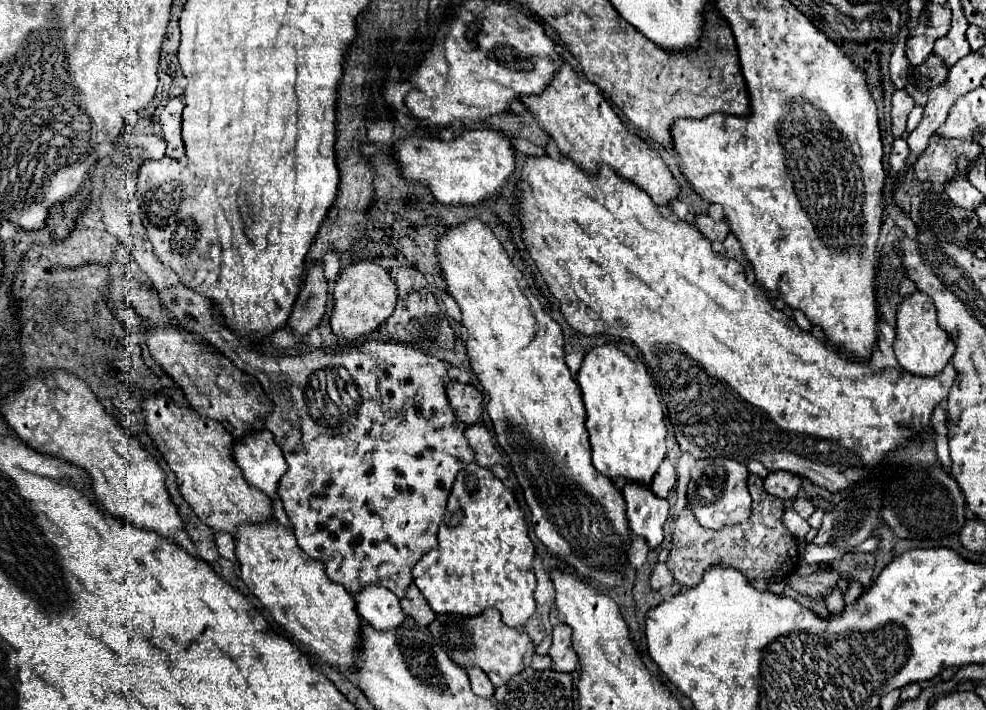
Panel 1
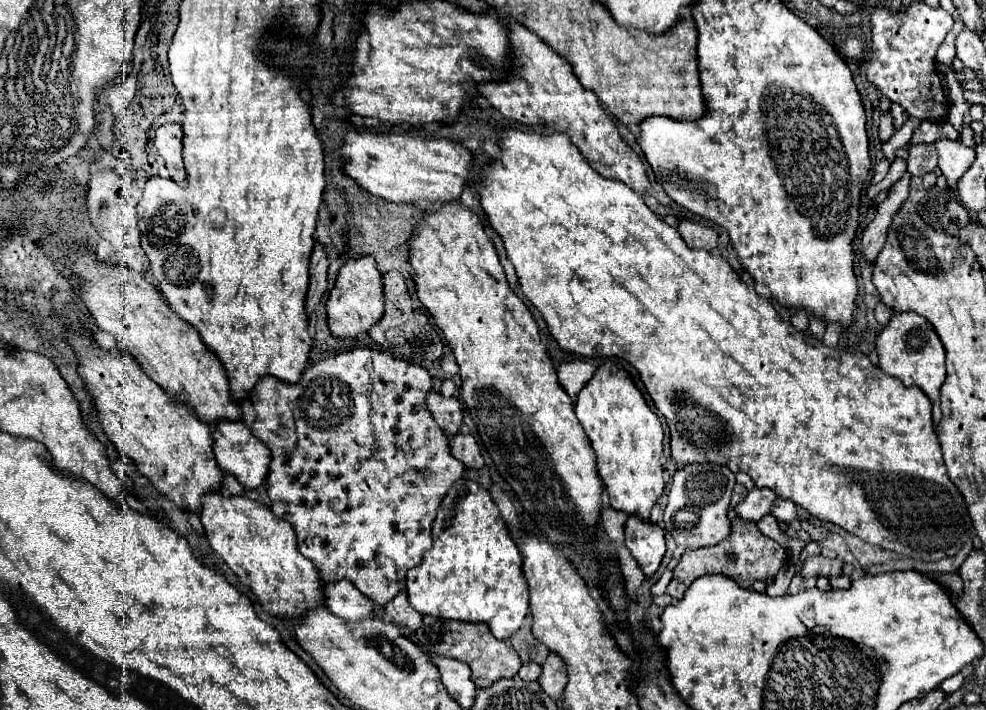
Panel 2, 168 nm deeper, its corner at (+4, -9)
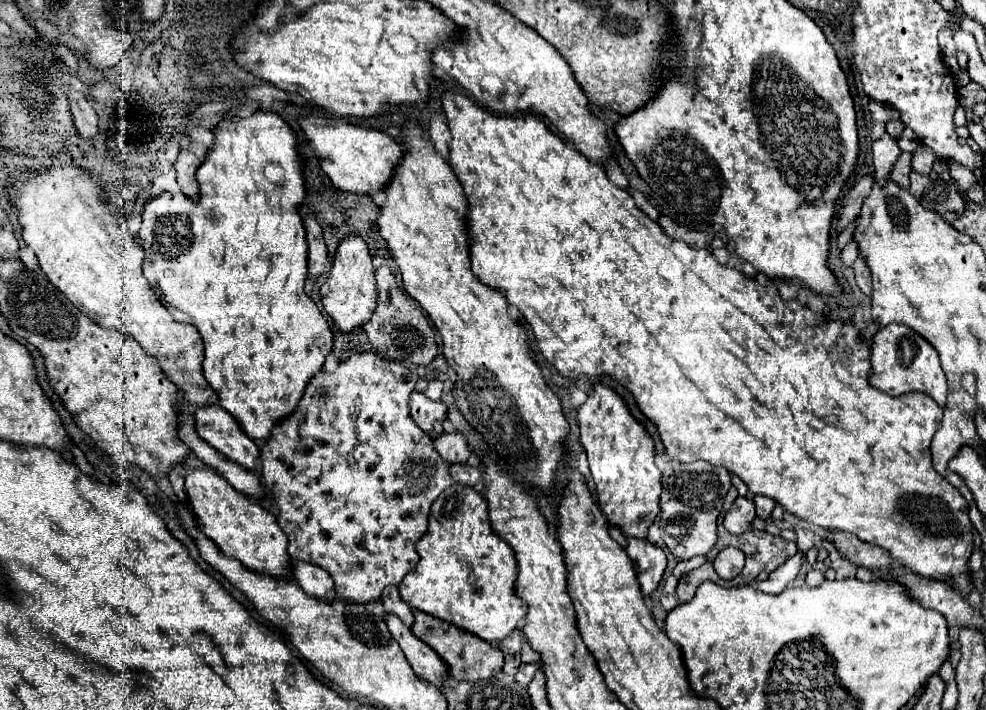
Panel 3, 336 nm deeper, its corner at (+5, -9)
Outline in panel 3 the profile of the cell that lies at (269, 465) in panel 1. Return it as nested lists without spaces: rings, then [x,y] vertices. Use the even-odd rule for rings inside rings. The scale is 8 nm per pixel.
[[[208,405],[208,409],[192,409],[196,419],[196,433],[212,445],[222,457],[256,471],[256,459],[260,455],[258,445],[244,433],[240,423],[220,405]]]

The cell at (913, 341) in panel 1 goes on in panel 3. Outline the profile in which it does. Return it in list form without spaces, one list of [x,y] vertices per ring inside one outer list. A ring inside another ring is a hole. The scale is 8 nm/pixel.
[[[892,323],[882,327],[874,337],[872,337],[872,349],[870,349],[870,363],[872,363],[872,377],[870,377],[870,385],[892,395],[904,395],[910,391],[918,391],[918,393],[926,393],[930,395],[940,407],[944,407],[946,403],[946,375],[940,367],[940,359],[936,349],[918,333],[914,333],[912,329]]]

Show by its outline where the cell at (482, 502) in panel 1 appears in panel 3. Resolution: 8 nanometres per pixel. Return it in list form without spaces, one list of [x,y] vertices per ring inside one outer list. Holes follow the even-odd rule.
[[[454,483],[440,493],[440,497],[432,503],[432,511],[428,517],[428,531],[418,541],[416,551],[420,555],[420,563],[398,585],[400,597],[410,607],[424,611],[432,617],[438,617],[442,621],[448,621],[452,625],[458,625],[460,629],[470,631],[488,643],[500,643],[526,617],[526,603],[516,595],[518,561],[510,545],[504,543],[500,537],[496,537],[496,533],[492,531],[488,517],[488,503],[474,487]]]

